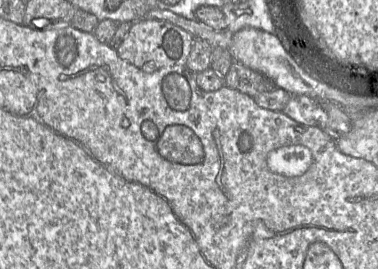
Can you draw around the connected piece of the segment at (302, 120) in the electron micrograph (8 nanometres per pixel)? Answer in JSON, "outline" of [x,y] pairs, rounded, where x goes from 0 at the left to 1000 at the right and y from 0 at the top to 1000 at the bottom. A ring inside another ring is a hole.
{"outline":[[[770,357],[746,416],[794,461],[857,483],[865,465],[865,420],[852,383],[873,379],[841,379],[812,357]]]}

